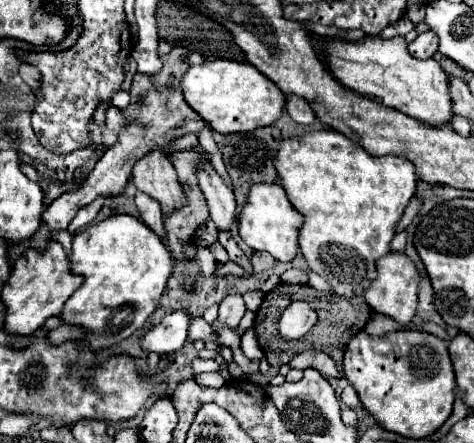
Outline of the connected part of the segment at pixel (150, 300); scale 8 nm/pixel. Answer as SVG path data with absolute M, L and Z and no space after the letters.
M110 215L102 223L92 223L76 233L70 263L72 271L84 275L86 281L68 299L62 317L66 323L90 329L94 335L86 337L86 341L96 351L112 347L144 327L146 319L158 309L174 271L168 247L140 217L132 215Z

